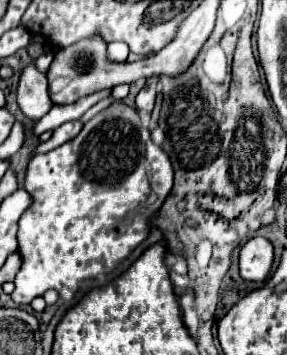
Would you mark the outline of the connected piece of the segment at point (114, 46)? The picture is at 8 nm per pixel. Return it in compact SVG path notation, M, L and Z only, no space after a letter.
M111 42L107 52L109 52L107 60L111 60L111 62L127 62L130 50L125 42Z

